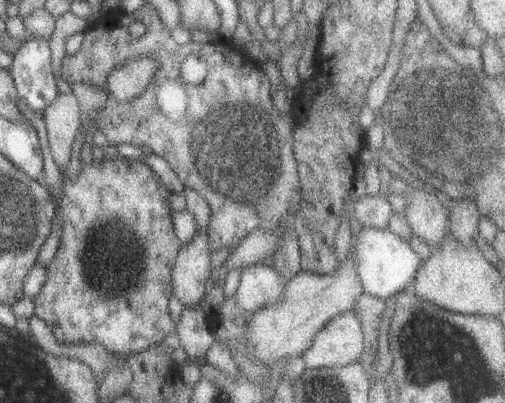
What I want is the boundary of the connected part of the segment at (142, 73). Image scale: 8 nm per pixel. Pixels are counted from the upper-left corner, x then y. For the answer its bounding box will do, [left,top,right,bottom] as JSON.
[106,58,156,103]

